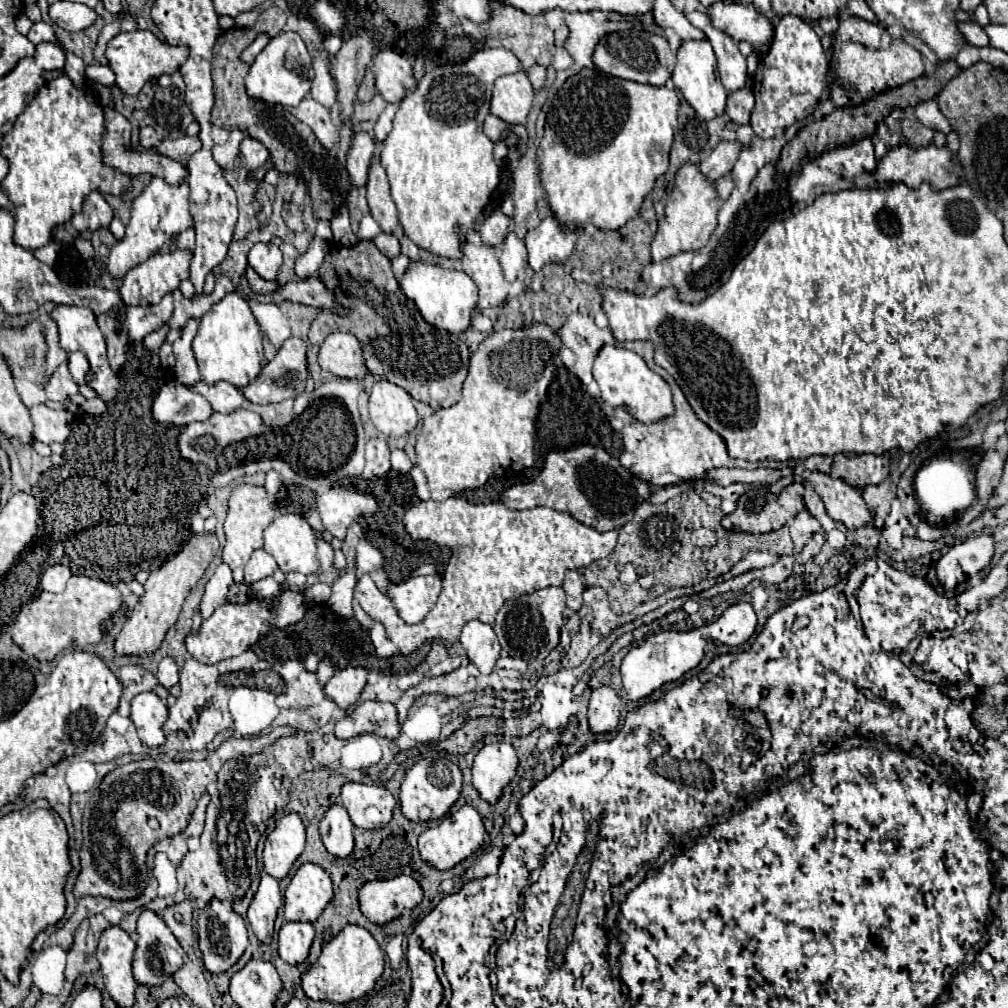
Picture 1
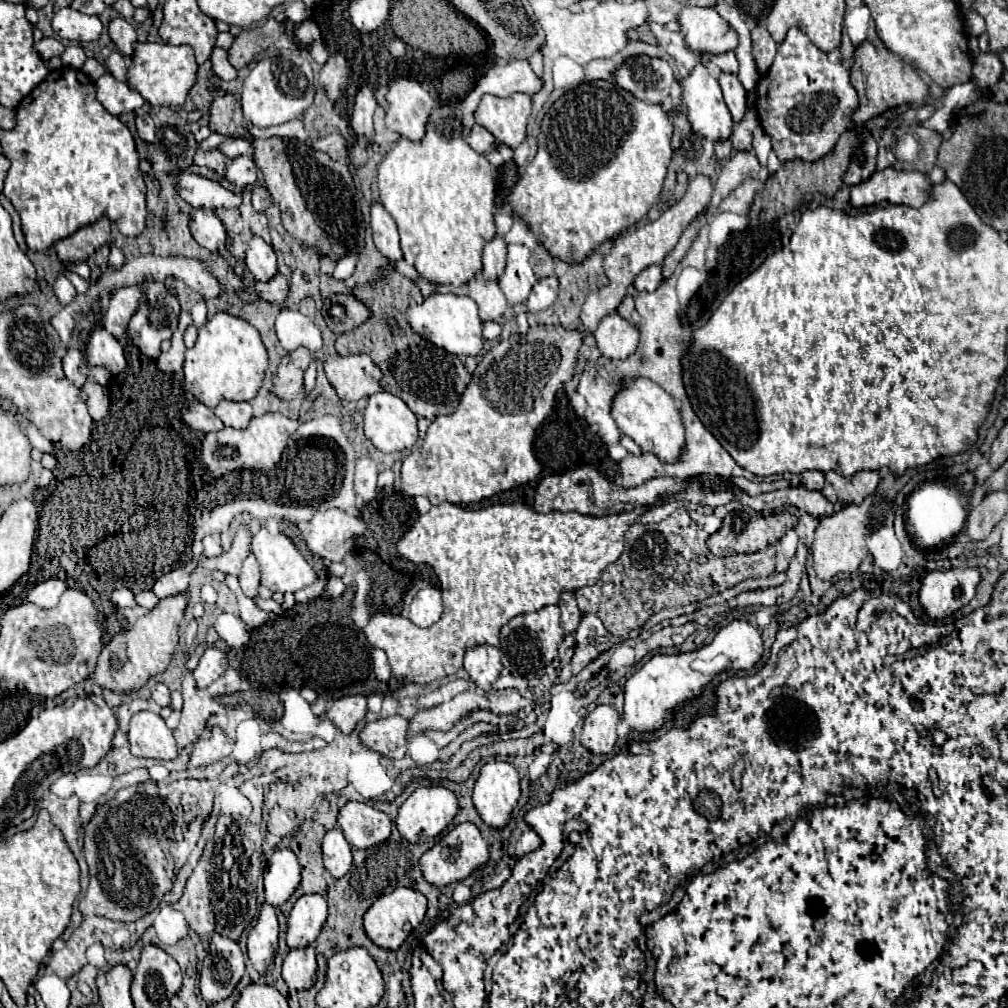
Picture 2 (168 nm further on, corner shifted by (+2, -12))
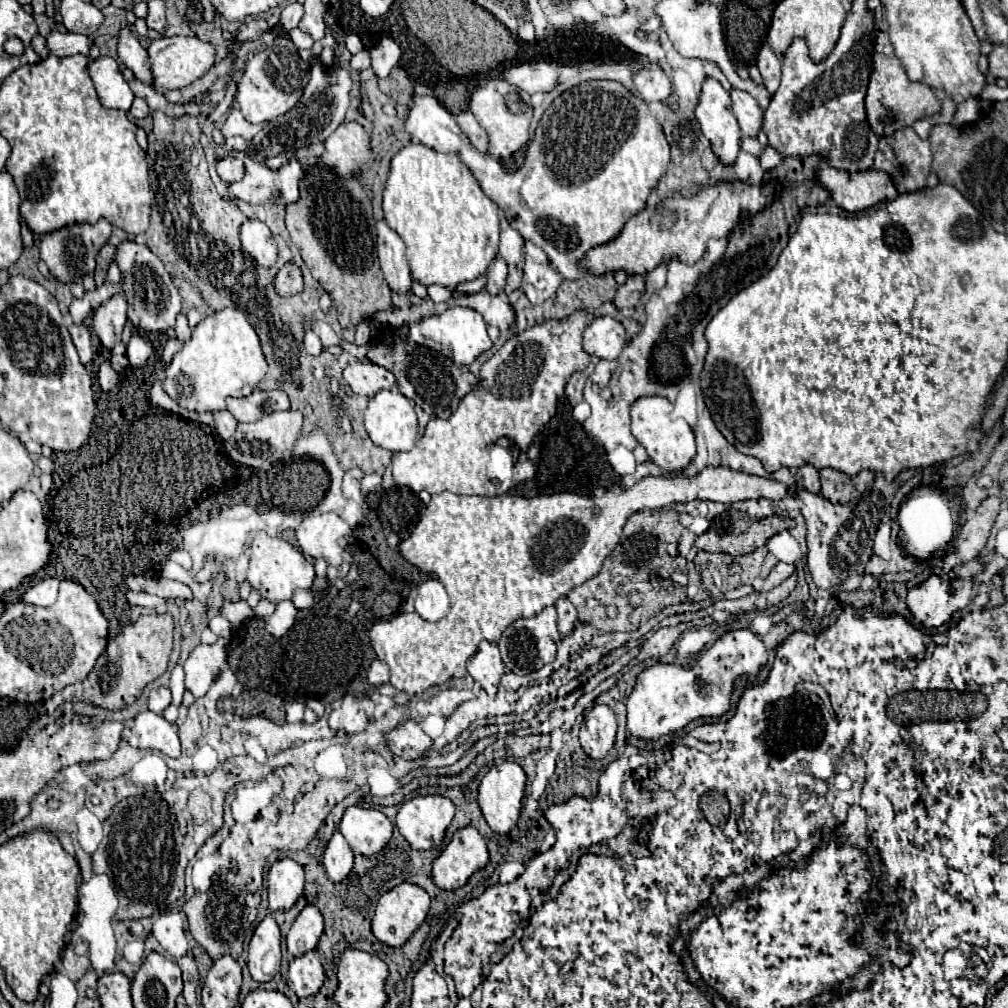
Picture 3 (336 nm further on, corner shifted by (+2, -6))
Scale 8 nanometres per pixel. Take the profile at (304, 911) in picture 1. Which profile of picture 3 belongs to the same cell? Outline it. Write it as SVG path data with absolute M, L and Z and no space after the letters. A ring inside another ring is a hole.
M306 904L286 936L288 952L292 956L302 956L304 952L314 950L320 940L322 928L324 928L324 920L320 910L314 904Z

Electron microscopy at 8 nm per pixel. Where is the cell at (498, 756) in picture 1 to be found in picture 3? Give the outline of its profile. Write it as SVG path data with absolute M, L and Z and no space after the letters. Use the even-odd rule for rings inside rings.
M514 760L494 764L478 786L478 804L488 826L498 834L508 834L518 820L526 774Z

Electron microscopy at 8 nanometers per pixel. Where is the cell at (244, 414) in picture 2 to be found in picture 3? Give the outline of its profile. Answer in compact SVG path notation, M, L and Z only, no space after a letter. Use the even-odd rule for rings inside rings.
M254 390L246 398L228 398L226 408L238 422L256 422L262 414L274 412L274 410L290 410L288 396L282 390Z

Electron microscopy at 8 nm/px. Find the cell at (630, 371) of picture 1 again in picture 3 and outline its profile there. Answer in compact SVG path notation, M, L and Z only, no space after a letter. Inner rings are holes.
M642 396L632 404L630 410L630 428L634 438L646 448L650 460L658 464L664 472L676 472L690 464L696 456L696 442L692 428L684 418L674 414L674 406L664 396Z

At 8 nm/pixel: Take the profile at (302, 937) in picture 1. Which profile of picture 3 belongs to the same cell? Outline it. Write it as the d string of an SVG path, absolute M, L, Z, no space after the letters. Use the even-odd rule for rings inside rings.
M310 950L302 956L290 960L288 968L288 988L296 992L296 996L312 996L320 990L324 982L324 968L316 950Z

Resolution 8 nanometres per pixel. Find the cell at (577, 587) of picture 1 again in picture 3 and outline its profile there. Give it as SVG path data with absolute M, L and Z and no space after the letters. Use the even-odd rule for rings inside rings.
M562 596L558 602L556 602L556 610L558 610L558 630L566 636L574 630L574 622L576 622L576 608L574 604Z

